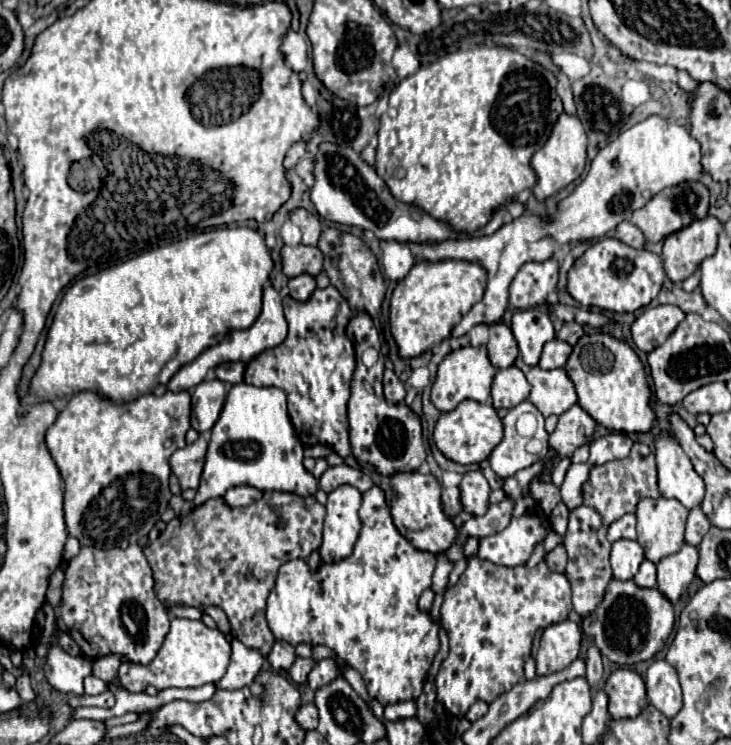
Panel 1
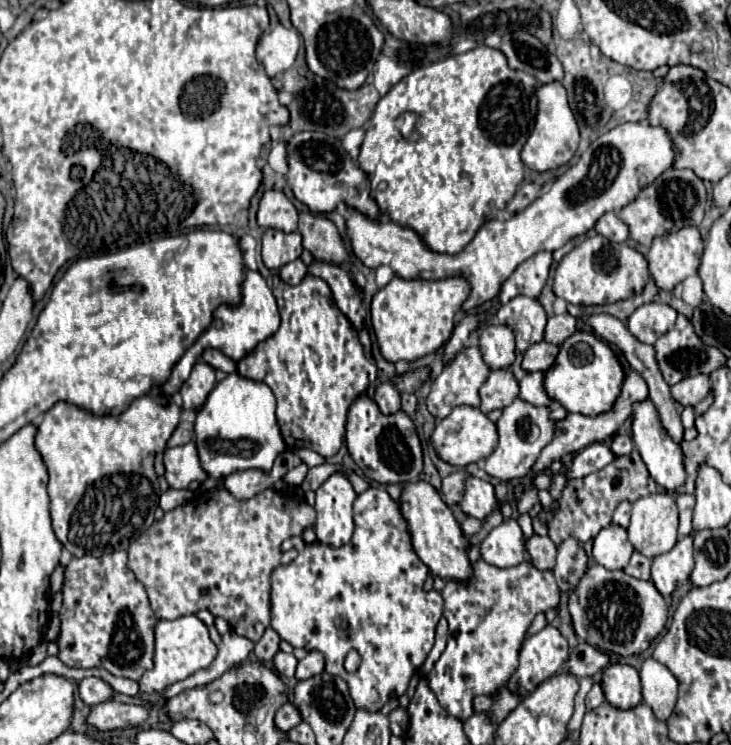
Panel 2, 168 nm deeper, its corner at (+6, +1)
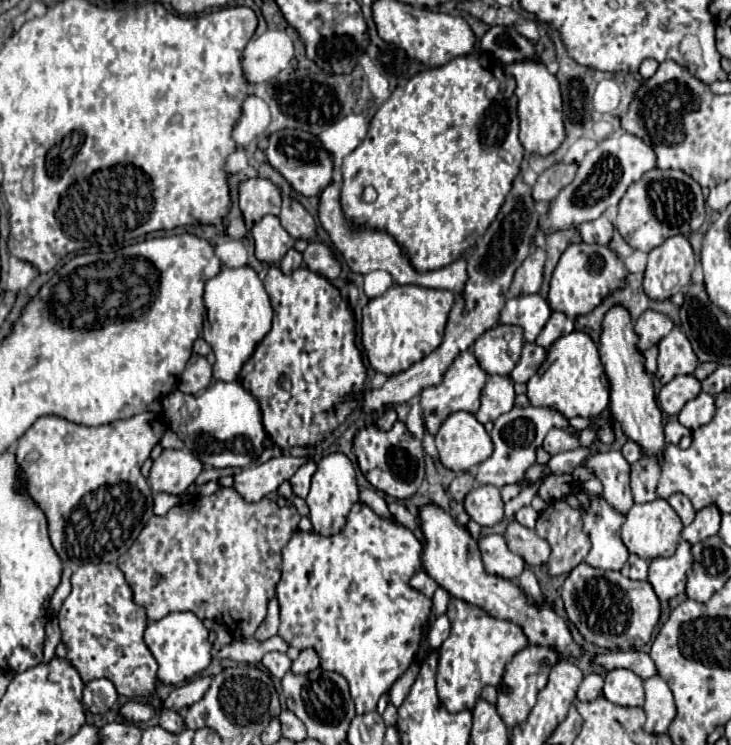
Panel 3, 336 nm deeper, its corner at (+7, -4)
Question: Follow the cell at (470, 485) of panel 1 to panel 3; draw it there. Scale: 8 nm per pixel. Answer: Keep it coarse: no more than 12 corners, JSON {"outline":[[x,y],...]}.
{"outline":[[493,485],[475,487],[465,511],[475,523],[501,523],[503,499]]}

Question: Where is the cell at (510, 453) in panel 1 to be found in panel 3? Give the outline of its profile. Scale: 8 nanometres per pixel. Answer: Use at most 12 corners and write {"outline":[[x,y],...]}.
{"outline":[[513,407],[491,431],[495,451],[477,483],[521,483],[535,449],[567,419],[545,407]]}

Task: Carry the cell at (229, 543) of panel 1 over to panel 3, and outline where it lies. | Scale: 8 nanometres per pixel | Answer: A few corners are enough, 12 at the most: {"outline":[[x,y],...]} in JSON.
{"outline":[[233,487],[153,515],[119,557],[149,621],[251,637],[295,507]]}

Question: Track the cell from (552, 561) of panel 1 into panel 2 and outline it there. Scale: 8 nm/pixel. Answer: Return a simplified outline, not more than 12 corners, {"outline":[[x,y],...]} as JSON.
{"outline":[[532,536],[526,548],[538,570],[552,570],[556,544],[548,536]]}

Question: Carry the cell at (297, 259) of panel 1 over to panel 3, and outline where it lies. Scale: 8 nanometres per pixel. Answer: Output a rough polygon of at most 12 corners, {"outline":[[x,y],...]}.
{"outline":[[265,215],[253,227],[255,257],[279,263],[293,247],[279,217]]}

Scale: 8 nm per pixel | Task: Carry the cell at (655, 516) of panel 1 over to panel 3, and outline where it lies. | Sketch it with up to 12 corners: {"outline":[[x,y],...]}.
{"outline":[[665,499],[635,503],[621,525],[629,553],[671,557],[683,523]]}

